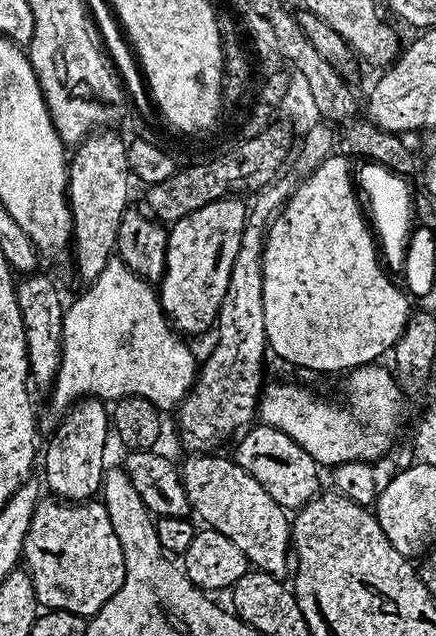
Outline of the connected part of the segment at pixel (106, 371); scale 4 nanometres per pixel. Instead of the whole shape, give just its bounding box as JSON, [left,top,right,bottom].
[51,257,199,413]

